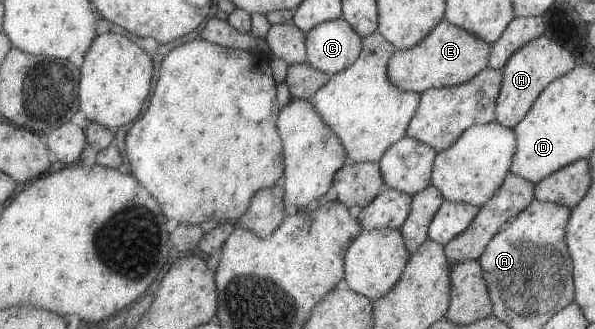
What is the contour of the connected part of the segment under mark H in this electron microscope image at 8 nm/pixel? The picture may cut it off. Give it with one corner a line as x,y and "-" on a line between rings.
544,34
525,43
511,54
501,69
501,84
495,99
495,121
504,127
513,128
528,113
542,89
576,65
574,56
565,47

